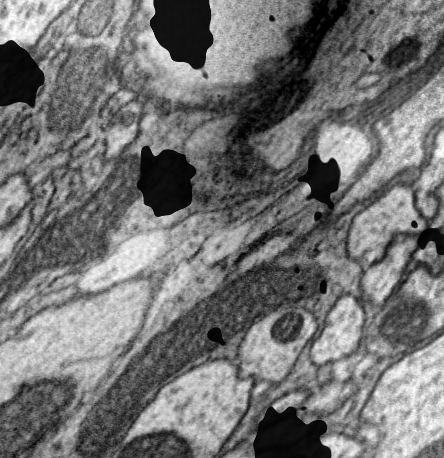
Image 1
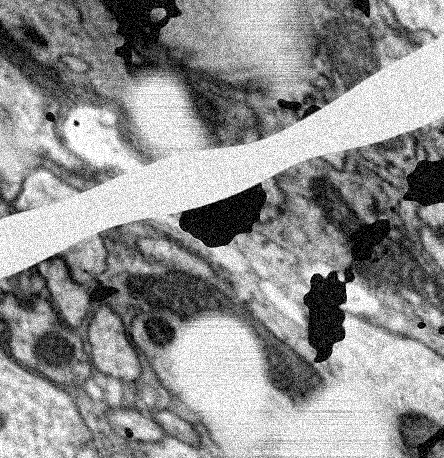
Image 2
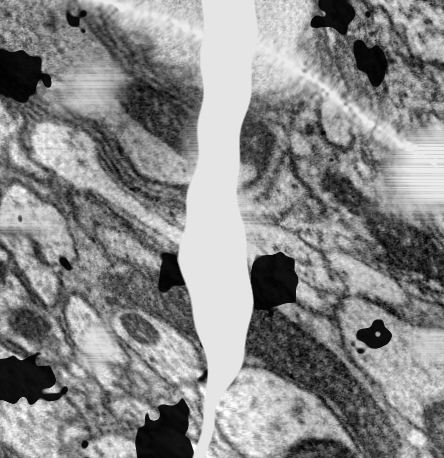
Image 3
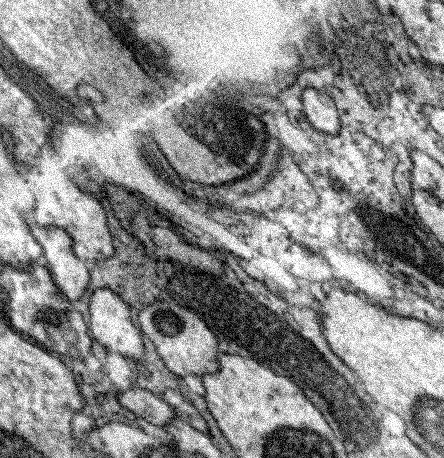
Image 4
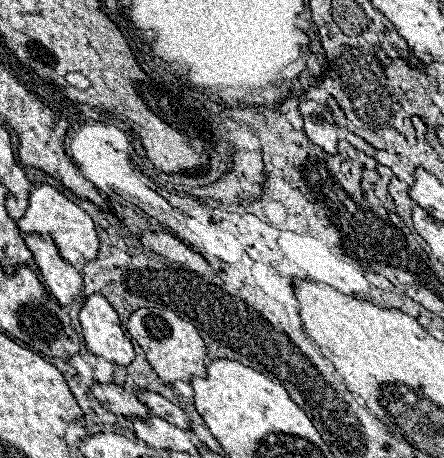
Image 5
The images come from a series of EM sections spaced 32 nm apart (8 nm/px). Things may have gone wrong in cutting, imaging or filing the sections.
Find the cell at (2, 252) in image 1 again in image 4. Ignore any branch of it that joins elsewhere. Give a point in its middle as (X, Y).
(435, 217)

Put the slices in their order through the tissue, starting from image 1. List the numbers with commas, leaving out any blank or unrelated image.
1, 5, 2, 3, 4

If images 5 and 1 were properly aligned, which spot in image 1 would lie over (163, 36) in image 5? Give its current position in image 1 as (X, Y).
(280, 36)

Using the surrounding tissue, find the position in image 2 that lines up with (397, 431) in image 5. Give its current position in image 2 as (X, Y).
(408, 457)

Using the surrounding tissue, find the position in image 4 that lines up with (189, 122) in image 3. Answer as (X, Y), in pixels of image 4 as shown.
(211, 115)

